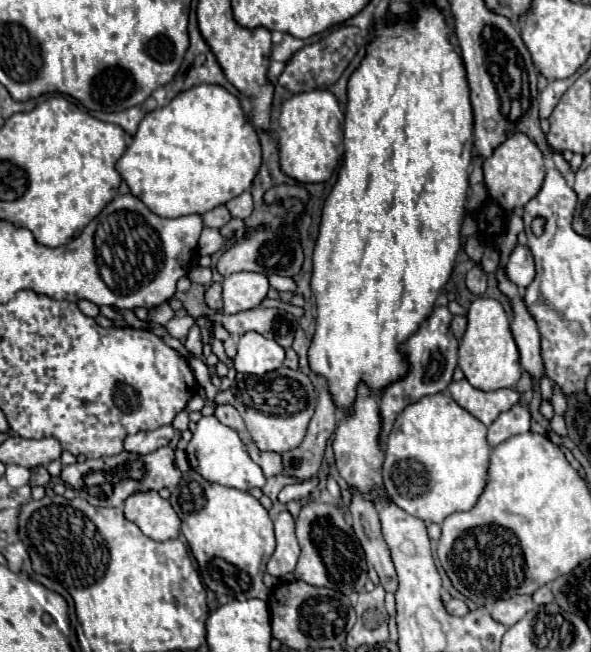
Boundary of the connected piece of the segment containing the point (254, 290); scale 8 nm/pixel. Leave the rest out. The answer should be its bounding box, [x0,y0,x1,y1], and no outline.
[223,273,269,313]

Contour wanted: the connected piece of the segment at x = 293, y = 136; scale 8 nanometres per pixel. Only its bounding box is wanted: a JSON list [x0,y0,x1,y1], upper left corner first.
[277,89,343,183]

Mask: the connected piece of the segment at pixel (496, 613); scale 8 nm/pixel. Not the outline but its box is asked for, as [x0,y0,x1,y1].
[491,595,533,627]

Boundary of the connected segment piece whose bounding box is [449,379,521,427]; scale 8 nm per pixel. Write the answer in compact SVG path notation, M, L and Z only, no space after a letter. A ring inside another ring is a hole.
M467 379L453 381L449 385L449 393L463 409L467 409L473 417L477 417L487 427L497 419L499 413L509 411L511 407L515 407L515 403L519 403L519 397L521 397L511 387L491 391L491 393L479 391L475 387L471 387Z

